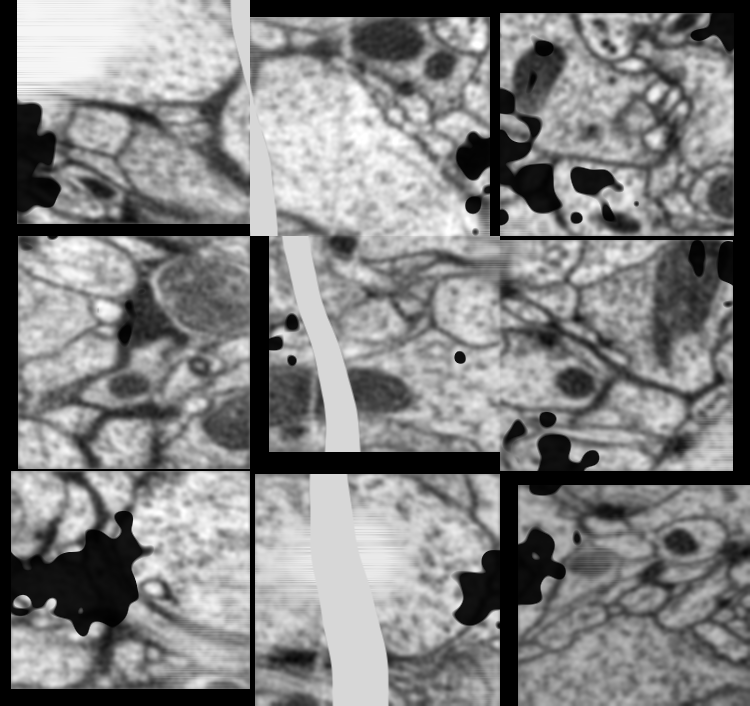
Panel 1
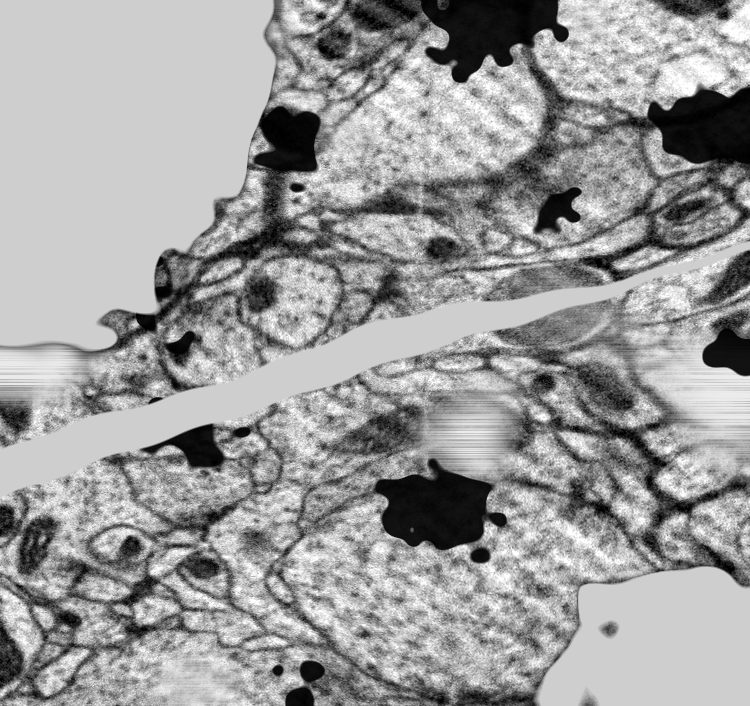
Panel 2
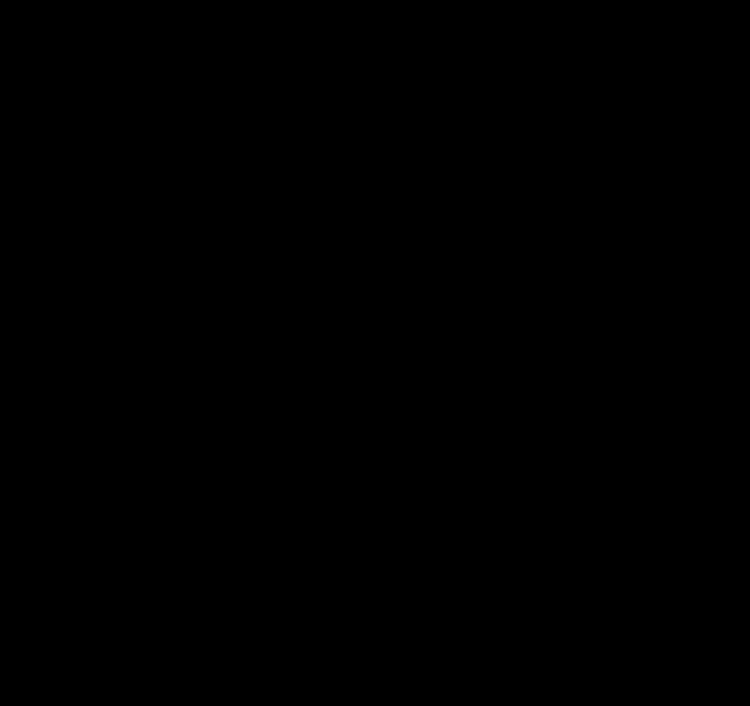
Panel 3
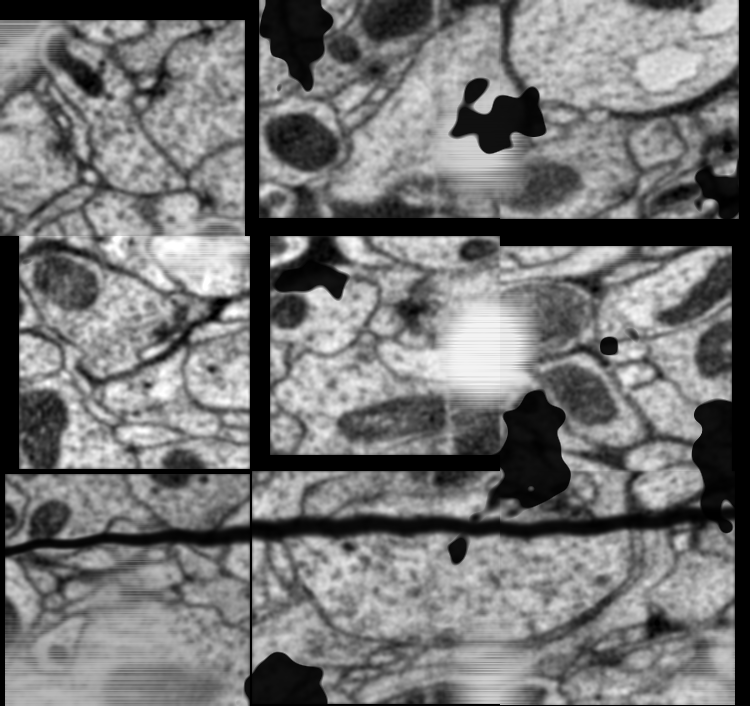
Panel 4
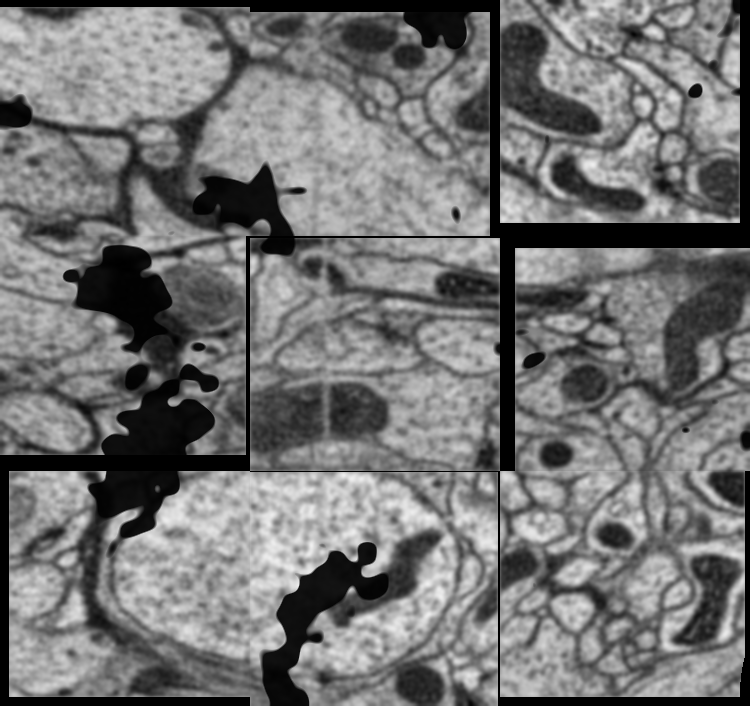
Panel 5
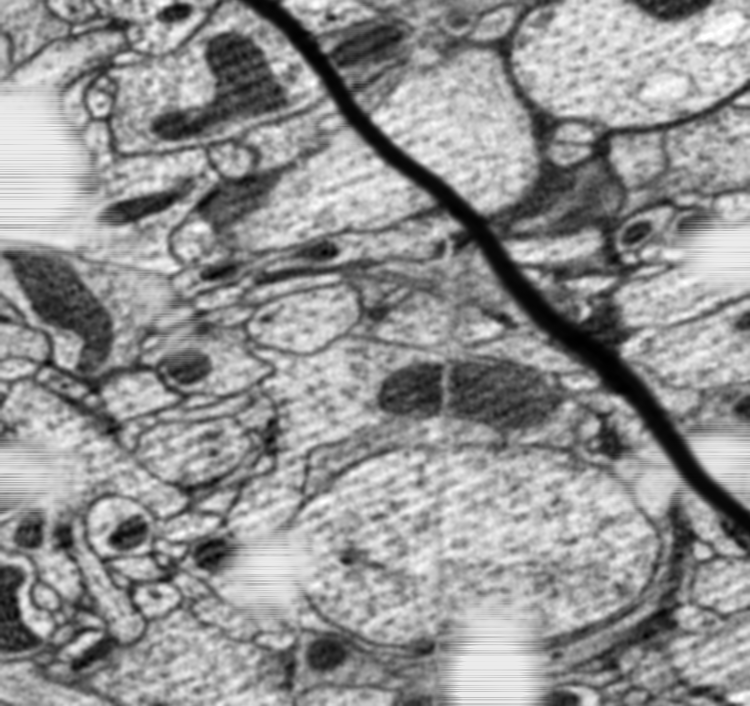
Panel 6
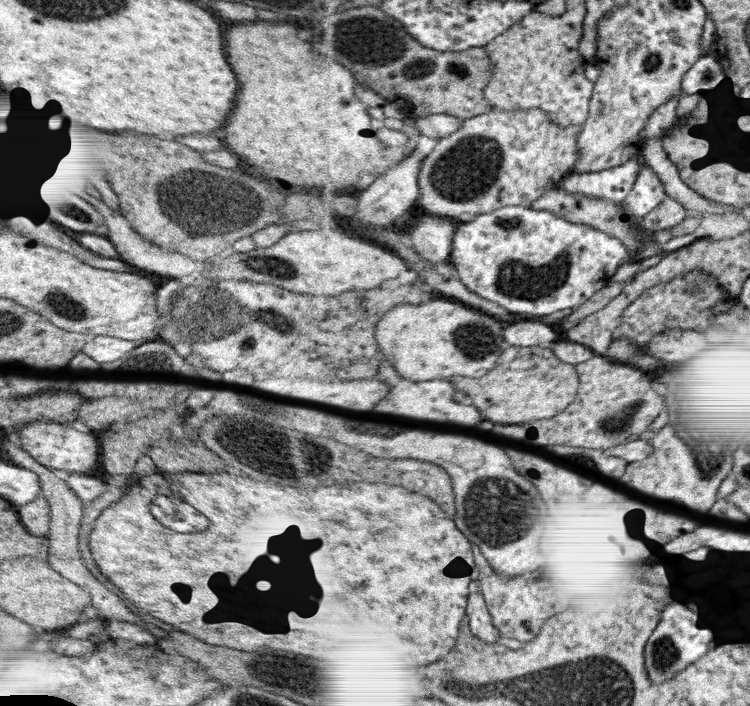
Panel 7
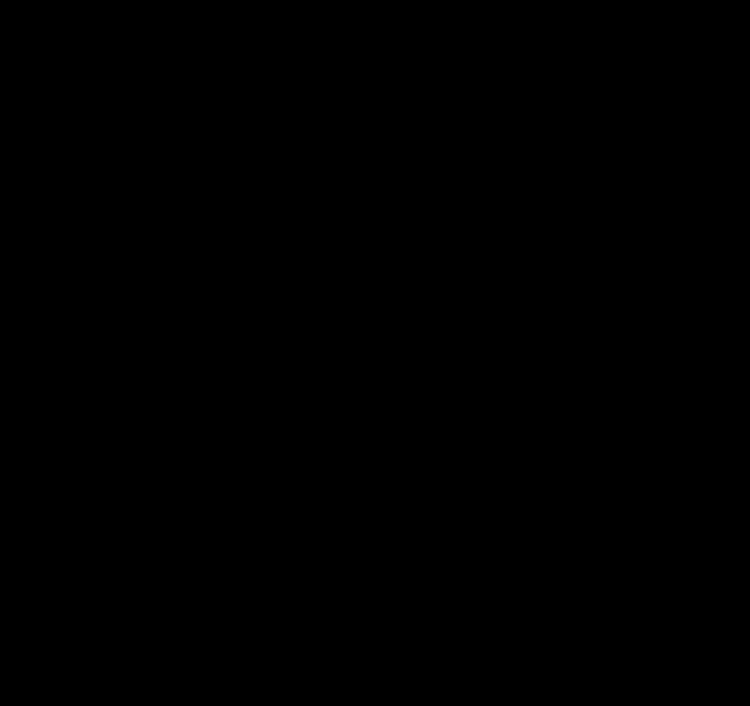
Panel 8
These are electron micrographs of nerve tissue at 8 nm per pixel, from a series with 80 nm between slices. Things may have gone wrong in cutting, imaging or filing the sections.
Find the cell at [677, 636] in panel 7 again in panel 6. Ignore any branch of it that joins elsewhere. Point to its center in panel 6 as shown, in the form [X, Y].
[86, 641]

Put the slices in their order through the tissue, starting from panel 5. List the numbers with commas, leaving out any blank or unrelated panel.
5, 6, 1, 2, 4, 7

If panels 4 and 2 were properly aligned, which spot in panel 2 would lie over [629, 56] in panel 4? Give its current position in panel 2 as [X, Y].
[652, 62]

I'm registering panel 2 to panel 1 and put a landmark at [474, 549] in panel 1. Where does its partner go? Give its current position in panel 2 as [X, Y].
[303, 561]

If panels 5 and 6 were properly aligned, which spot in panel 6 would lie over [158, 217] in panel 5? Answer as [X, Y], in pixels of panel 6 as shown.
[581, 212]

